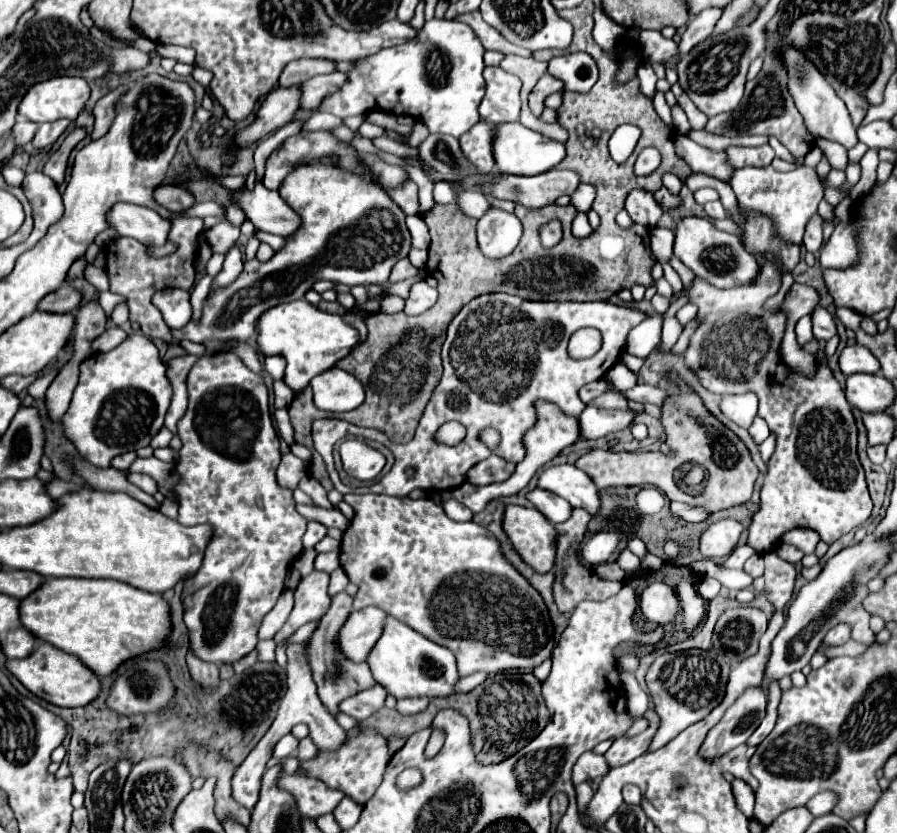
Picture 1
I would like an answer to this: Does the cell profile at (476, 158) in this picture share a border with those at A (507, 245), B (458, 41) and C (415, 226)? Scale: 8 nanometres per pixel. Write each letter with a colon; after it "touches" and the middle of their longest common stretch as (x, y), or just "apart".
A: apart
B: touches (469, 129)
C: apart

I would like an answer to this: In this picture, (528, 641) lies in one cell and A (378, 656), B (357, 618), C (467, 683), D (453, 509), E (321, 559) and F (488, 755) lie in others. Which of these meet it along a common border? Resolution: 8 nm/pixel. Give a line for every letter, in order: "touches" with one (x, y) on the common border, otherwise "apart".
A: touches (428, 639)
B: touches (372, 605)
C: touches (473, 673)
D: touches (451, 517)
E: touches (339, 558)
F: touches (510, 669)

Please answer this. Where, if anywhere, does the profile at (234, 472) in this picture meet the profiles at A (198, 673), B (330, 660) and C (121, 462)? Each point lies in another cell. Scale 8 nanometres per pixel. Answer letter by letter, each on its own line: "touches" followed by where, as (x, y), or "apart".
A: touches (202, 659)
B: apart
C: apart

